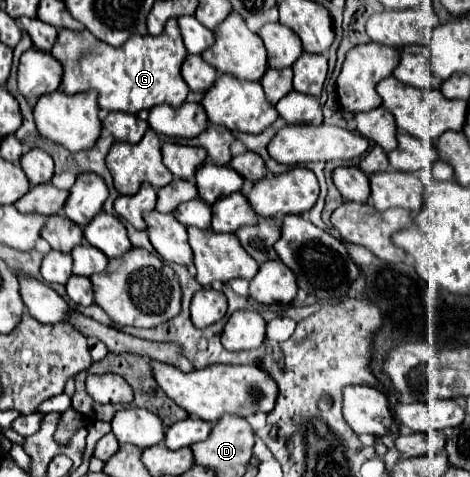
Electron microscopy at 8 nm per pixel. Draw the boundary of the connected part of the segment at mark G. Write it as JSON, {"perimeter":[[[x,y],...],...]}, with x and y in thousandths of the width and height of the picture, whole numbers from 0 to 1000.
{"perimeter":[[[357,40],[345,73],[285,73],[260,99],[230,99],[213,90],[191,65],[128,61],[123,82],[106,107],[136,140],[132,191],[145,199],[187,187],[209,191],[209,220],[217,233],[294,237],[340,216],[383,224],[400,199],[400,178],[383,157],[387,128],[396,124],[396,99],[387,90],[374,40]]]}

